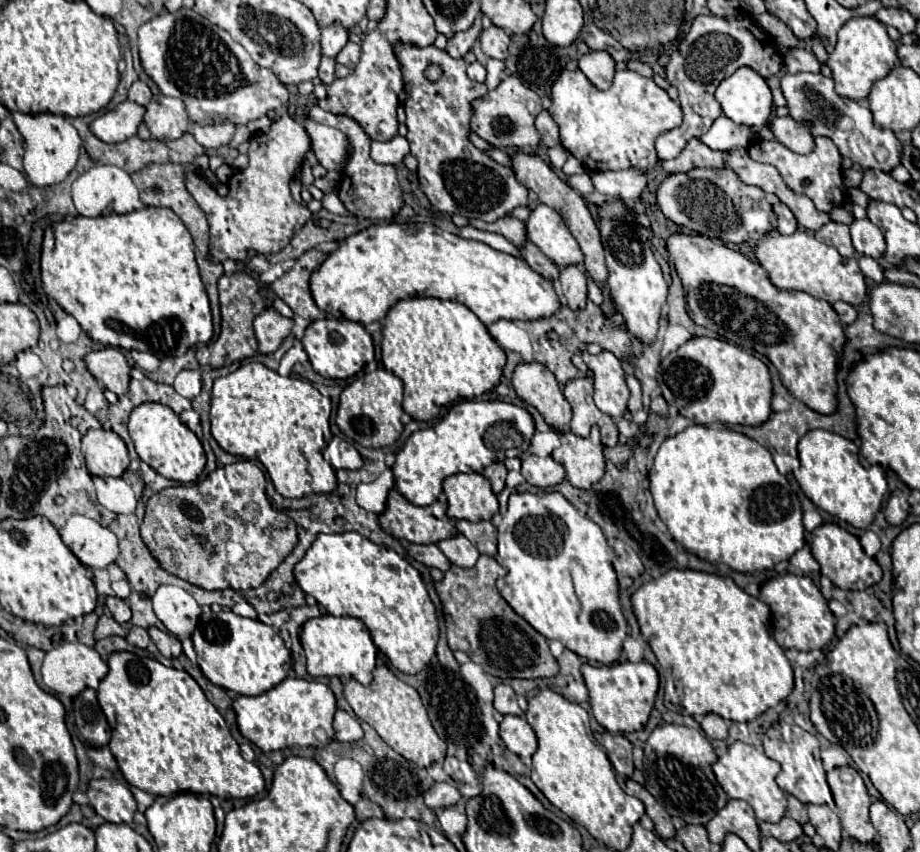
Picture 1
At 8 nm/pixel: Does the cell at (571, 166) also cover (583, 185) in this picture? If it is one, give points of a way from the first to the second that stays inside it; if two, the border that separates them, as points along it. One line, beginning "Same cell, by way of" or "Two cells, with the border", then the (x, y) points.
Two cells, with the border (566, 178), (571, 177), (572, 175), (582, 175), (582, 173), (592, 174)

